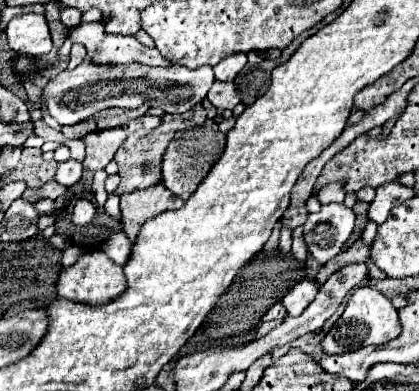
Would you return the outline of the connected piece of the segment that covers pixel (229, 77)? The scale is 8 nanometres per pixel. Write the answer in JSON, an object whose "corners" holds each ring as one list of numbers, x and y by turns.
{"corners":[[232,54,232,56,224,58,220,64,214,66,216,80,220,80,220,82,232,82,236,78,236,74,244,66,246,66,246,54]]}

